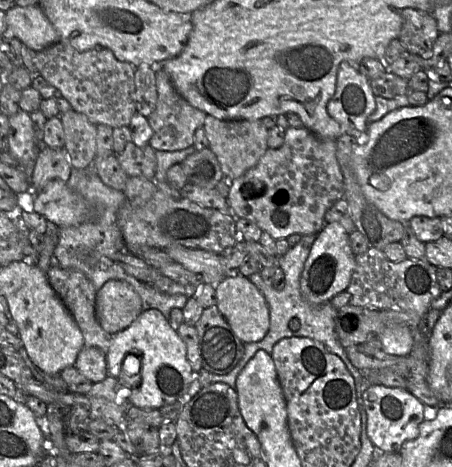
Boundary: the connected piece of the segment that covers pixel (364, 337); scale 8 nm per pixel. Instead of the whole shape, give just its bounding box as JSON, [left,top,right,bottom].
[240,234,421,362]

